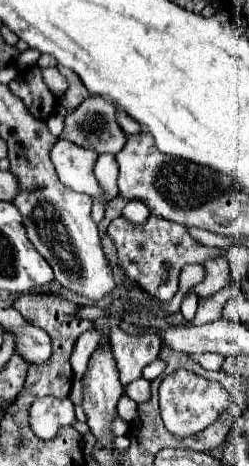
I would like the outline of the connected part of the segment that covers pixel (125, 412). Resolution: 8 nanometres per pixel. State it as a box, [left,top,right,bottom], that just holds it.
[118,396,138,424]

